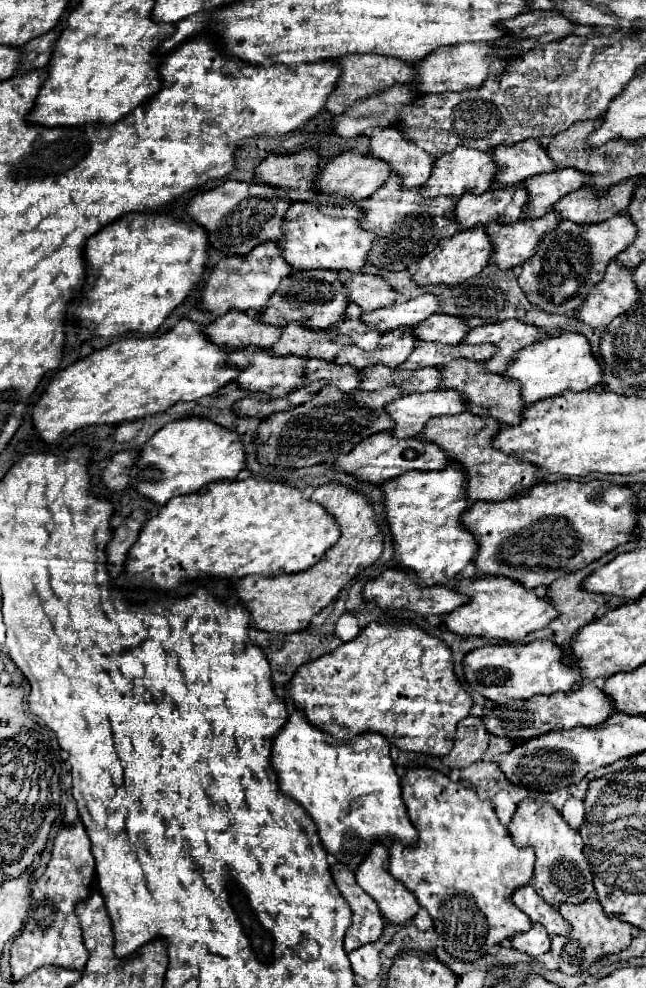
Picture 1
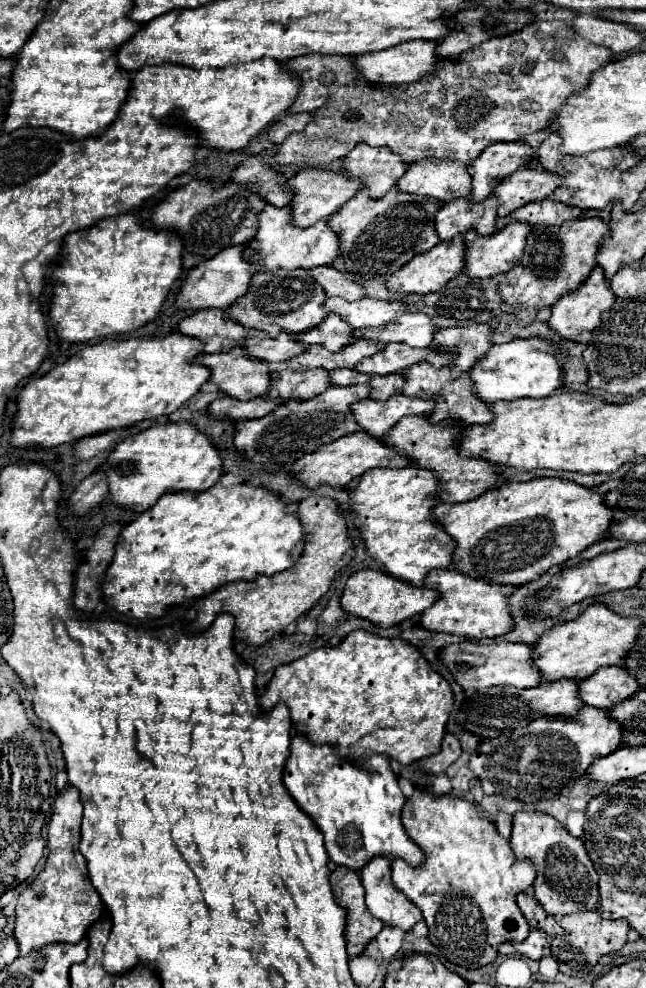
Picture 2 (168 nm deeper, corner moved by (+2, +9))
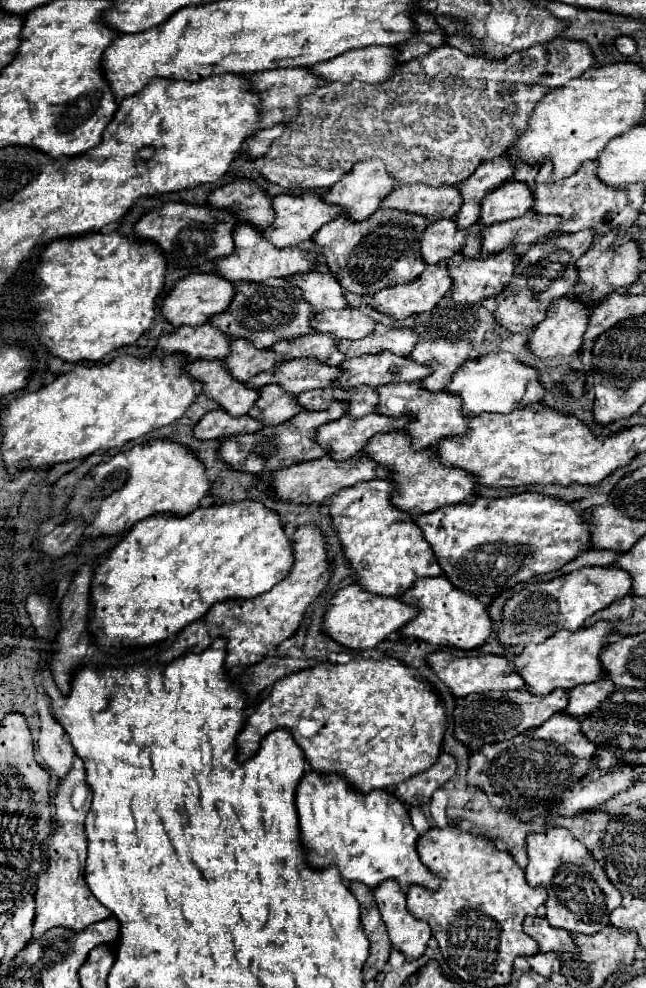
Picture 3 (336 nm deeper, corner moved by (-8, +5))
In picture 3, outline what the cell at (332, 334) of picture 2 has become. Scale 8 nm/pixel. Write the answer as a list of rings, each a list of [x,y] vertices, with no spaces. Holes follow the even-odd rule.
[[[312,332],[310,336],[294,338],[294,340],[282,340],[274,346],[270,346],[270,350],[278,352],[280,356],[286,356],[286,360],[290,360],[290,358],[316,358],[328,366],[338,366],[346,358],[346,356],[342,356],[342,352],[338,352],[336,340],[332,336],[316,334],[316,332]]]

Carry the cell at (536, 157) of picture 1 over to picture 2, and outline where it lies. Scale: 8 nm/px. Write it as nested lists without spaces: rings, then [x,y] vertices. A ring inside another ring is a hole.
[[[496,142],[484,148],[468,166],[472,176],[472,200],[488,198],[502,178],[530,164],[532,152],[532,146],[526,142]]]

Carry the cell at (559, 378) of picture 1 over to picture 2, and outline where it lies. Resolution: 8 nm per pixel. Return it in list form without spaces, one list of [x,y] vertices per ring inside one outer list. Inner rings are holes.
[[[536,336],[514,338],[512,342],[496,344],[470,372],[470,378],[474,382],[474,392],[488,404],[494,404],[498,400],[550,396],[564,384],[564,374],[566,374],[566,370],[562,368],[564,358],[566,358],[564,352],[552,340],[540,340]]]

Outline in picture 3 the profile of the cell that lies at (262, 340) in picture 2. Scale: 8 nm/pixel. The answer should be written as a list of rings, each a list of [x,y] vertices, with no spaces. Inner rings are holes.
[[[236,338],[230,342],[230,356],[224,358],[226,368],[230,368],[230,374],[238,380],[250,380],[252,376],[270,370],[278,364],[282,364],[282,356],[270,350],[258,350],[248,340]]]

